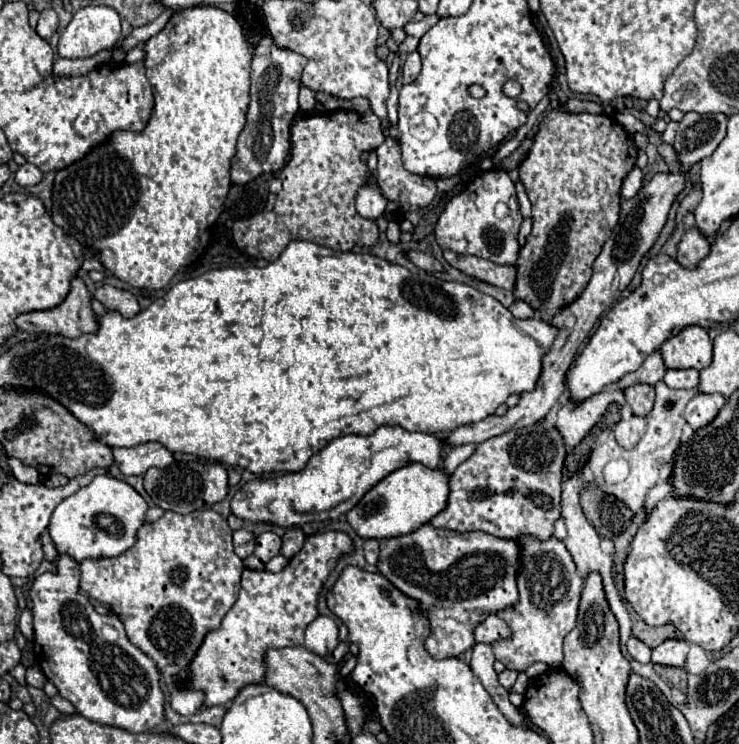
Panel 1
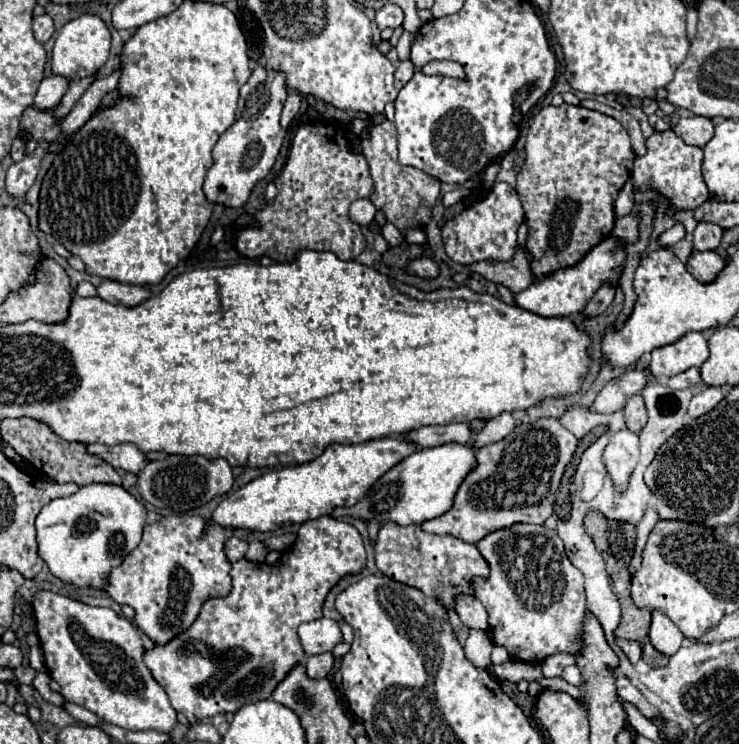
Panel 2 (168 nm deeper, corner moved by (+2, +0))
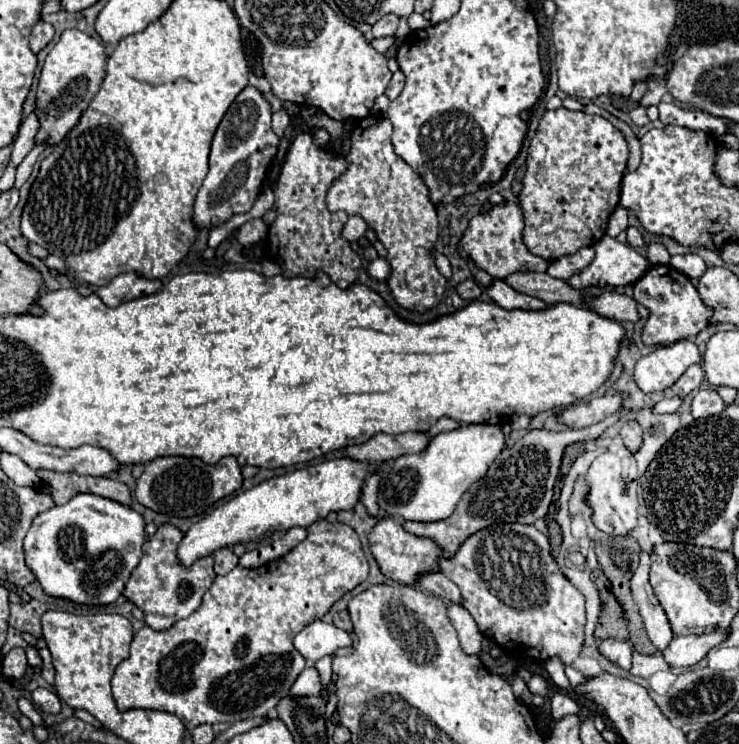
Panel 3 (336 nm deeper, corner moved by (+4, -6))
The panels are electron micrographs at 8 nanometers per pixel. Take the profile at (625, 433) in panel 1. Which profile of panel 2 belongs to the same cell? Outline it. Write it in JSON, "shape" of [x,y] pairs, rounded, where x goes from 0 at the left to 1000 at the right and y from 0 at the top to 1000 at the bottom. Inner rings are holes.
{"shape":[[[851,577],[829,582],[816,609],[816,620],[824,630],[824,638],[832,644],[835,660],[846,660],[851,638],[862,625],[862,617],[865,617],[865,585]]]}

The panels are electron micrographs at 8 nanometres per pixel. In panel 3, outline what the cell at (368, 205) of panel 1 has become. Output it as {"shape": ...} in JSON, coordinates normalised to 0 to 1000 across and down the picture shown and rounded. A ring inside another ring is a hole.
{"shape":[[[475,289],[464,305],[464,319],[478,327],[478,324],[488,321],[494,316],[494,310],[497,310],[497,300],[486,289]]]}

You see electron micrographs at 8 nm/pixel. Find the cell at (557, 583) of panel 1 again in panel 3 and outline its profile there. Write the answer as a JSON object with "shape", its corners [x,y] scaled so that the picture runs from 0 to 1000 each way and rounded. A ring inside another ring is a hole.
{"shape":[[[681,703],[648,711],[627,727],[621,741],[610,749],[591,749],[597,770],[602,770],[624,794],[627,816],[640,827],[651,851],[667,856],[675,867],[700,875],[721,886],[756,883],[765,894],[773,894],[789,870],[792,843],[792,810],[789,800],[759,770],[743,741],[743,724],[721,706]]]}

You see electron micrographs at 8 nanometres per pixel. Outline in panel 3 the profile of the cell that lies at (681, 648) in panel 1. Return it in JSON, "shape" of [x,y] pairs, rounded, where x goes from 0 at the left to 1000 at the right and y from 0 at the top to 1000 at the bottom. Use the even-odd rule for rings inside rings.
{"shape":[[[867,743],[867,754],[862,762],[862,770],[854,778],[854,794],[857,794],[857,805],[865,816],[865,827],[870,832],[870,840],[876,845],[876,853],[881,859],[881,864],[897,875],[905,862],[911,859],[911,848],[905,840],[905,832],[892,810],[892,805],[884,797],[884,789],[878,784],[878,746]]]}

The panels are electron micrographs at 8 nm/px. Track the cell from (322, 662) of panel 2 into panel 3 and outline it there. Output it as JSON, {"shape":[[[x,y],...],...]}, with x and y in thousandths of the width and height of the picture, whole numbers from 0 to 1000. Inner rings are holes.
{"shape":[[[413,897],[410,905],[396,918],[396,923],[391,926],[391,937],[418,937],[418,934],[432,934],[432,931],[434,931],[434,918],[424,897]]]}

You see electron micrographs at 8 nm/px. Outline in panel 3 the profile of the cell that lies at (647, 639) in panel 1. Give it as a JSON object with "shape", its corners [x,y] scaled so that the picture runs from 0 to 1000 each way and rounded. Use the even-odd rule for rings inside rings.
{"shape":[[[811,762],[802,765],[800,776],[802,776],[802,784],[811,792],[811,802],[813,802],[813,813],[816,813],[805,851],[802,851],[805,859],[824,859],[824,856],[827,859],[848,859],[851,851],[848,851],[848,843],[846,843],[843,819],[835,810],[835,805],[829,802],[821,776],[816,773],[816,767]]]}

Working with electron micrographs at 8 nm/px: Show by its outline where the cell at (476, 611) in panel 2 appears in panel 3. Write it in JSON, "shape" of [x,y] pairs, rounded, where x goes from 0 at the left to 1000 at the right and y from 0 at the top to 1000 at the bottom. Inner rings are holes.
{"shape":[[[581,767],[581,770],[570,770],[567,773],[567,786],[570,792],[602,802],[605,808],[613,810],[624,810],[624,797],[618,792],[618,786],[613,786],[613,781],[608,781],[597,767]]]}

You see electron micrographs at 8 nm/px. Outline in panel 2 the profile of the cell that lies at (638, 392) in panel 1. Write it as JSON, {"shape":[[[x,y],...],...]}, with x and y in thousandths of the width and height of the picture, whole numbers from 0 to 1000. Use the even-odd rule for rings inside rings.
{"shape":[[[857,531],[846,547],[843,547],[843,555],[846,555],[846,566],[848,566],[848,577],[865,582],[873,569],[876,569],[876,550],[873,550],[873,542],[870,542],[870,534],[867,531]]]}

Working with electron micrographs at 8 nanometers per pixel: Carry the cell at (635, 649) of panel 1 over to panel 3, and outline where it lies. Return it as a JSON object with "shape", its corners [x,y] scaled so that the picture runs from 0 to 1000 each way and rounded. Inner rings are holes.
{"shape":[[[835,859],[811,862],[811,878],[835,897],[846,902],[854,899],[854,870],[848,862],[835,862]]]}

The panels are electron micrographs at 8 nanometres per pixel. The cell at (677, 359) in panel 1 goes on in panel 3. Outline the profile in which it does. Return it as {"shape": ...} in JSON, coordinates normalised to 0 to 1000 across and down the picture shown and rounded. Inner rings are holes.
{"shape":[[[922,456],[903,466],[889,466],[859,491],[859,515],[870,528],[886,528],[908,520],[932,491],[946,488],[949,477],[938,458]]]}

